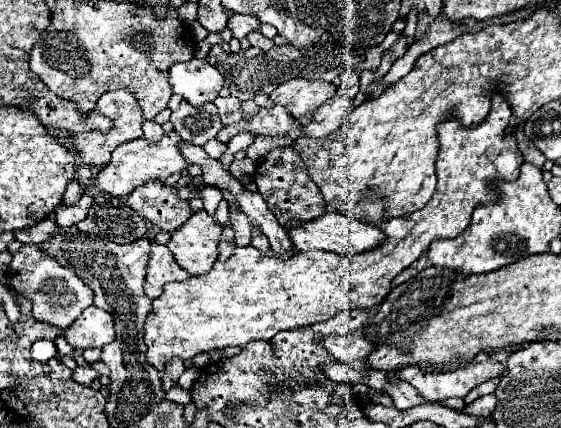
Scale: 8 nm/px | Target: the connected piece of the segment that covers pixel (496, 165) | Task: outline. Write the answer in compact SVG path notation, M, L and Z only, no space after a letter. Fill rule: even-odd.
M493 93L491 113L485 119L485 123L481 123L479 127L463 129L461 123L457 123L457 119L453 117L447 117L439 123L439 143L441 143L439 159L437 159L439 183L437 183L437 191L433 199L421 211L393 217L393 219L383 219L385 203L379 197L361 199L361 203L353 209L355 213L353 217L357 217L357 221L377 225L387 235L387 241L373 251L365 251L355 257L345 257L345 255L341 257L341 255L331 255L325 251L305 251L305 253L295 253L291 259L283 261L281 257L273 255L273 251L271 255L265 257L255 247L249 245L249 247L237 247L225 263L215 261L213 269L201 277L189 277L179 283L167 283L159 299L153 299L151 311L145 321L145 345L147 345L149 365L155 367L157 371L163 371L167 361L171 361L173 357L181 357L187 361L203 351L225 349L225 347L245 347L253 339L269 341L279 331L315 325L315 323L327 321L335 317L337 313L353 309L353 307L371 309L371 307L381 305L381 301L389 293L389 283L405 267L417 261L419 255L427 251L427 247L431 245L435 237L447 237L447 239L457 237L469 225L471 213L477 205L497 201L493 183L513 181L519 175L523 155L517 149L515 137L513 135L505 137L509 117L511 117L511 109L505 107L499 93Z

